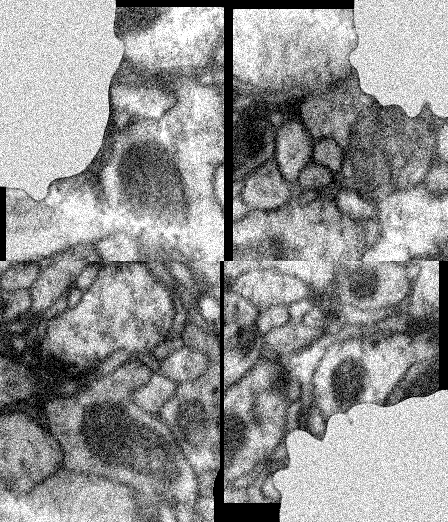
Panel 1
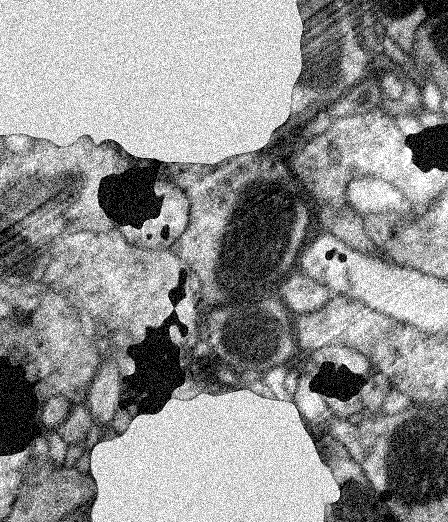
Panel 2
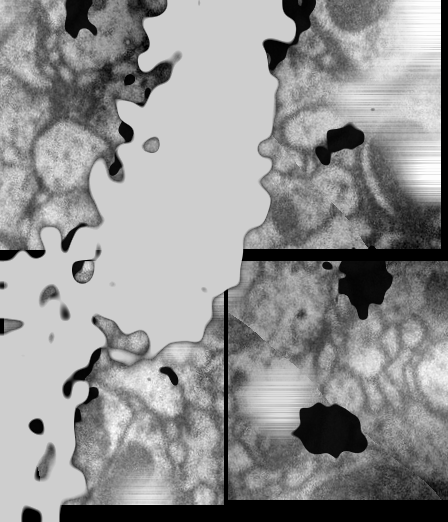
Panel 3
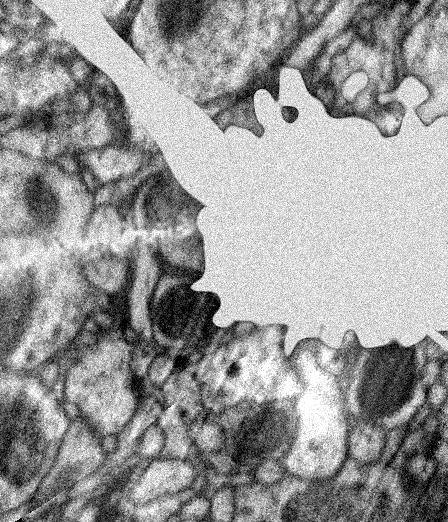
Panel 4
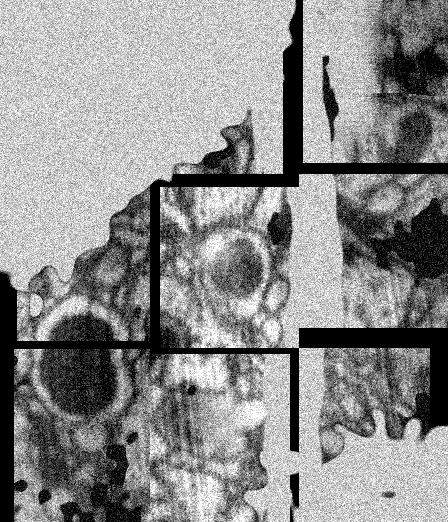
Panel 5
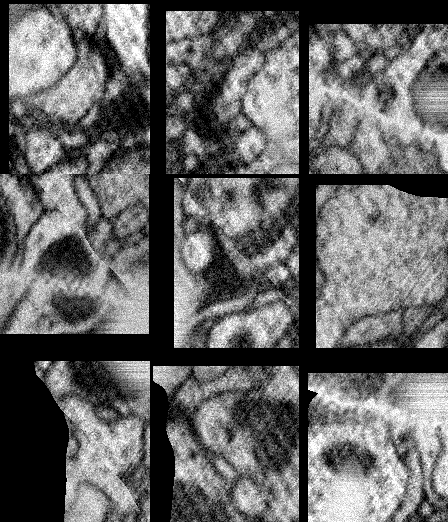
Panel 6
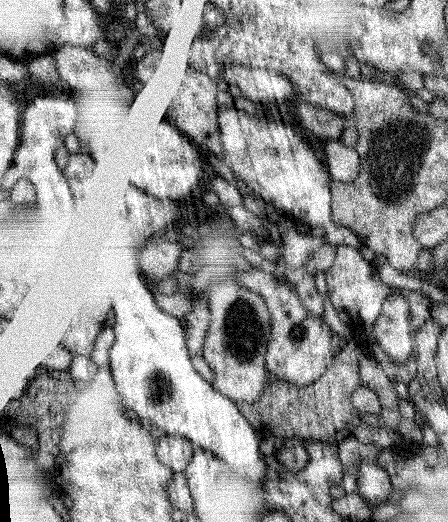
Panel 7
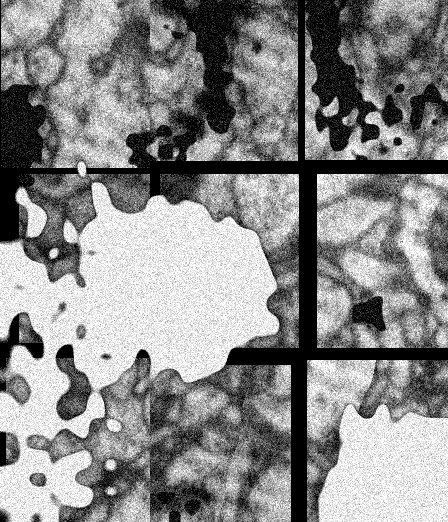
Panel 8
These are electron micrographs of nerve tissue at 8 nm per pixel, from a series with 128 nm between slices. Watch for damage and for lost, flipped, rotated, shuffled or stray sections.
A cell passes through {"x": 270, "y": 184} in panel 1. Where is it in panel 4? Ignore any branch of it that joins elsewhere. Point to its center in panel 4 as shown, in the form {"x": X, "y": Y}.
{"x": 366, "y": 442}

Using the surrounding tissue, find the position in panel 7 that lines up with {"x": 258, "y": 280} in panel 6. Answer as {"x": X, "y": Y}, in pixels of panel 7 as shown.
{"x": 299, "y": 201}

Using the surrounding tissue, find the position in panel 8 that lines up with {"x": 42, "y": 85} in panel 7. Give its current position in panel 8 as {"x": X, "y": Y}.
{"x": 378, "y": 235}

